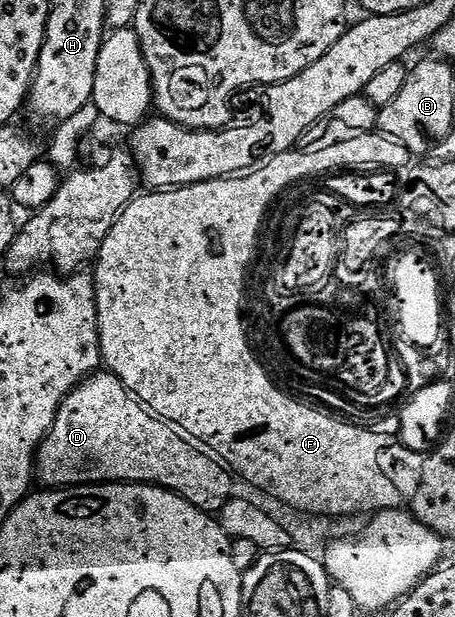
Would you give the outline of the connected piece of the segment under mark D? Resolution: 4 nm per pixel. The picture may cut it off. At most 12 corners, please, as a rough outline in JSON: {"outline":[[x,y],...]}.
{"outline":[[96,371],[61,403],[40,486],[158,485],[218,515],[233,474]]}

